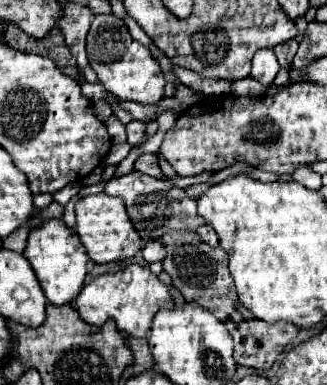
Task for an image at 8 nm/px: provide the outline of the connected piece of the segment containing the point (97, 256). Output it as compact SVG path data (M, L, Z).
M107 193L87 195L75 205L75 217L77 217L77 235L81 243L87 247L89 259L95 263L111 263L111 261L123 261L129 257L135 257L135 253L141 249L141 237L135 231L131 219L127 217L125 203L119 197L109 197Z

